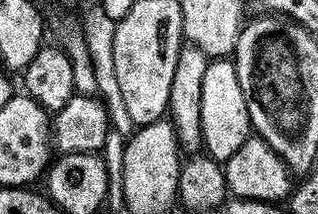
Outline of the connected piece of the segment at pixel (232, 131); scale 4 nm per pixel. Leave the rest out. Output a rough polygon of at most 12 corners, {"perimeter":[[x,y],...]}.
{"perimeter":[[214,58],[199,96],[201,142],[224,161],[251,138],[236,62]]}

